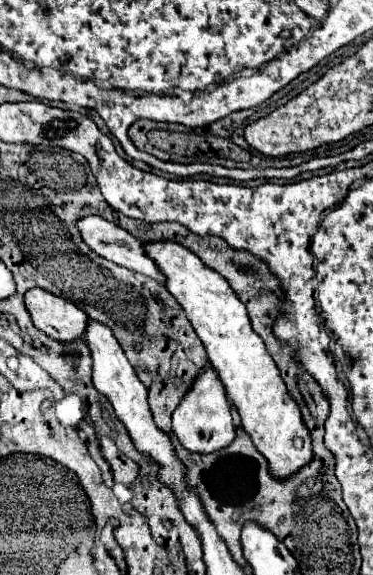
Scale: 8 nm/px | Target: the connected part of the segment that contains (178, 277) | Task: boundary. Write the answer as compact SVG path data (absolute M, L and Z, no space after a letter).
M148 241L142 245L166 277L166 289L182 305L188 321L208 351L208 359L218 373L228 399L236 405L244 431L252 437L256 449L266 457L270 475L278 481L298 473L314 459L312 437L302 421L298 403L290 397L280 371L254 333L246 305L236 297L228 281L206 267L190 249L176 241Z

